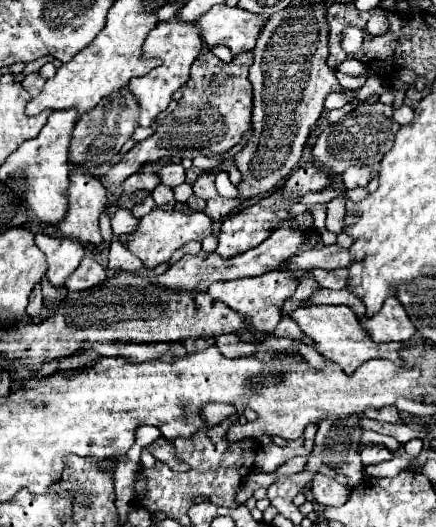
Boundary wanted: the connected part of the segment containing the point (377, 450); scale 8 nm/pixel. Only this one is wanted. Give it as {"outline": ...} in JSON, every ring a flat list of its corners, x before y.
{"outline":[[366,445,360,451,360,459,362,459,362,465,374,465,374,463,390,461,392,451,388,447,382,447,382,445]]}

